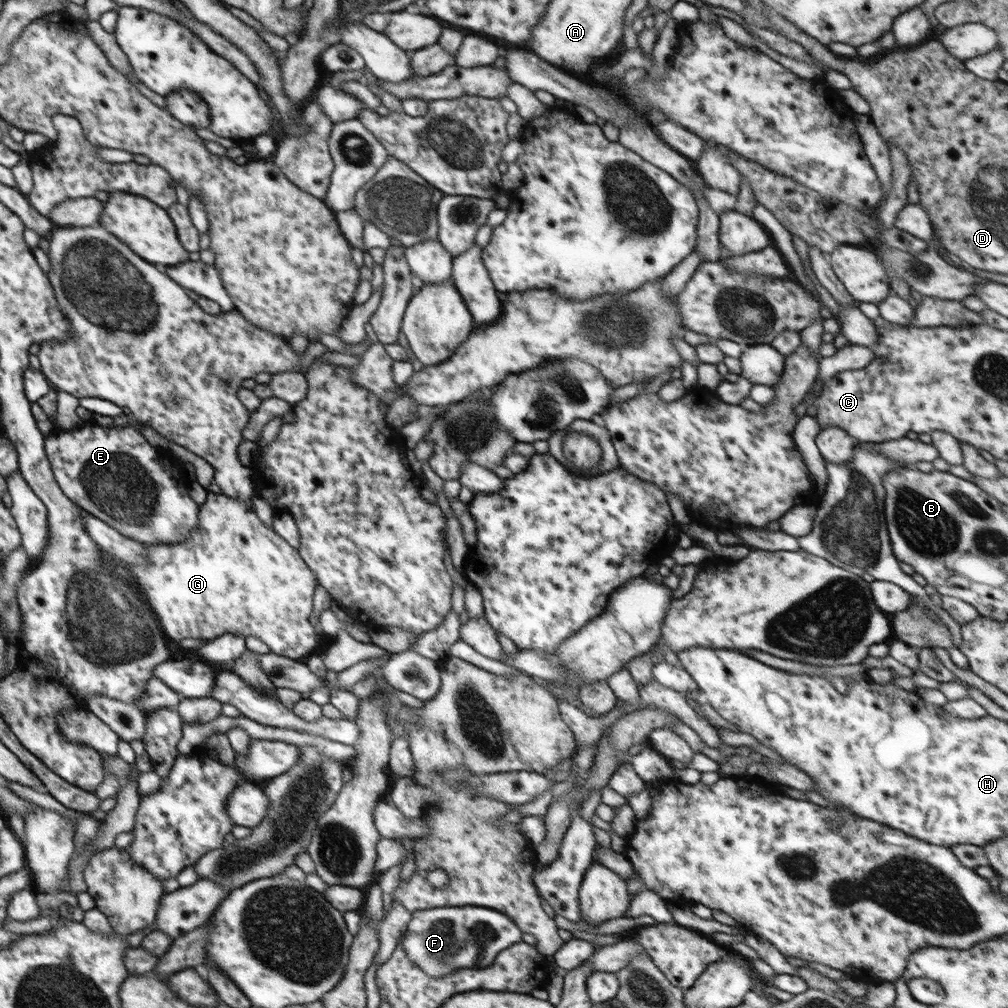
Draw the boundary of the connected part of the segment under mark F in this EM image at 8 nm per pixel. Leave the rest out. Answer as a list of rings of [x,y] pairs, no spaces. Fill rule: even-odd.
[[[458,906],[458,908],[427,908],[411,913],[399,944],[414,965],[428,977],[440,978],[456,968],[492,966],[498,952],[522,941],[522,931],[511,917],[493,908]]]

